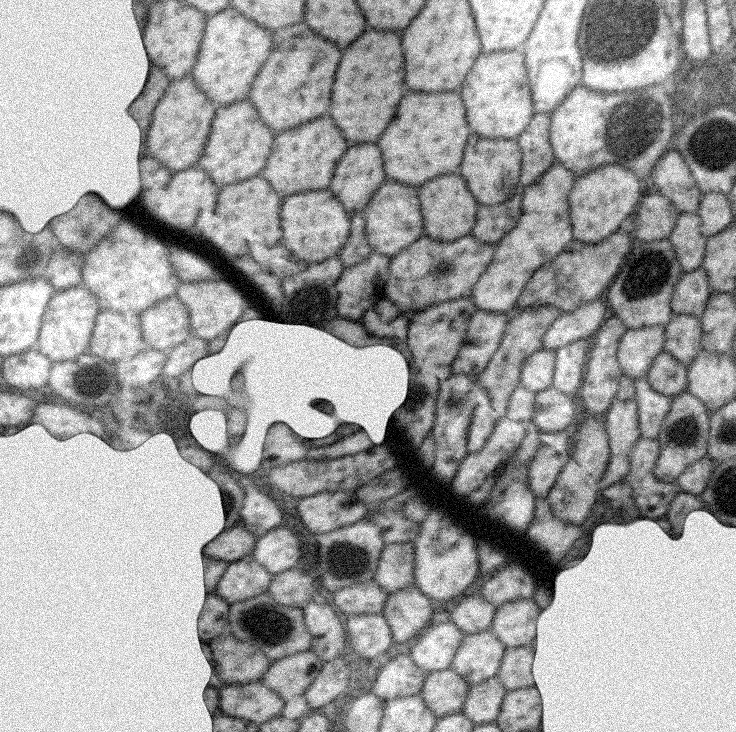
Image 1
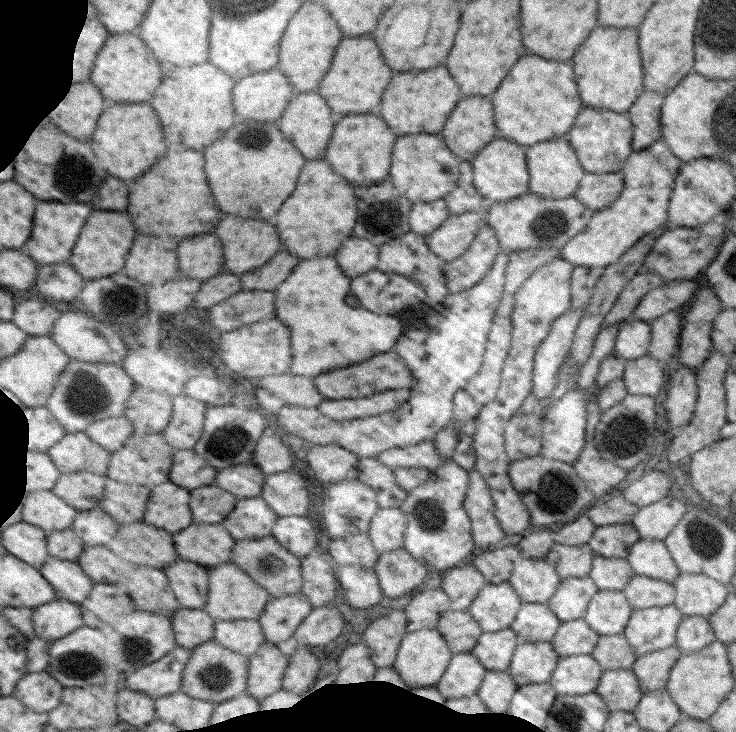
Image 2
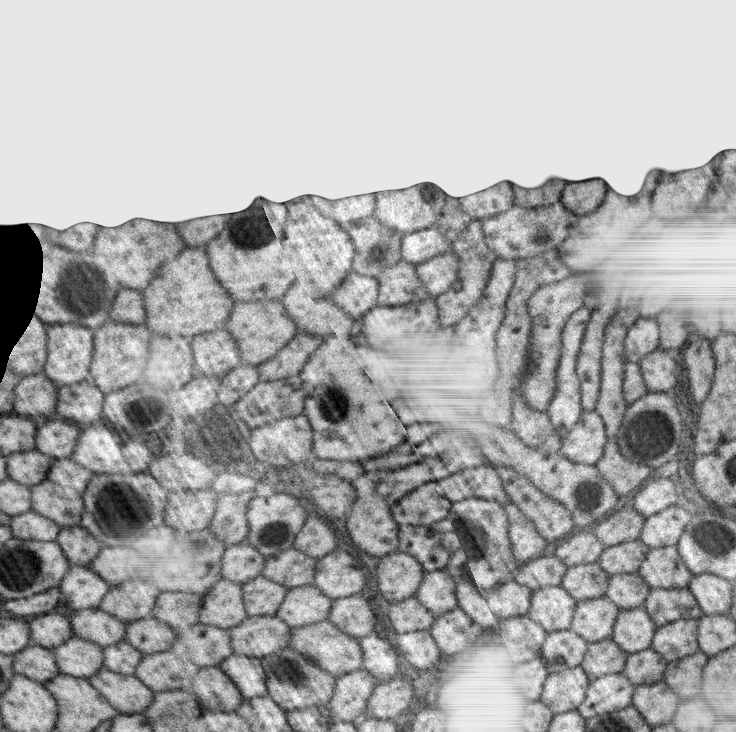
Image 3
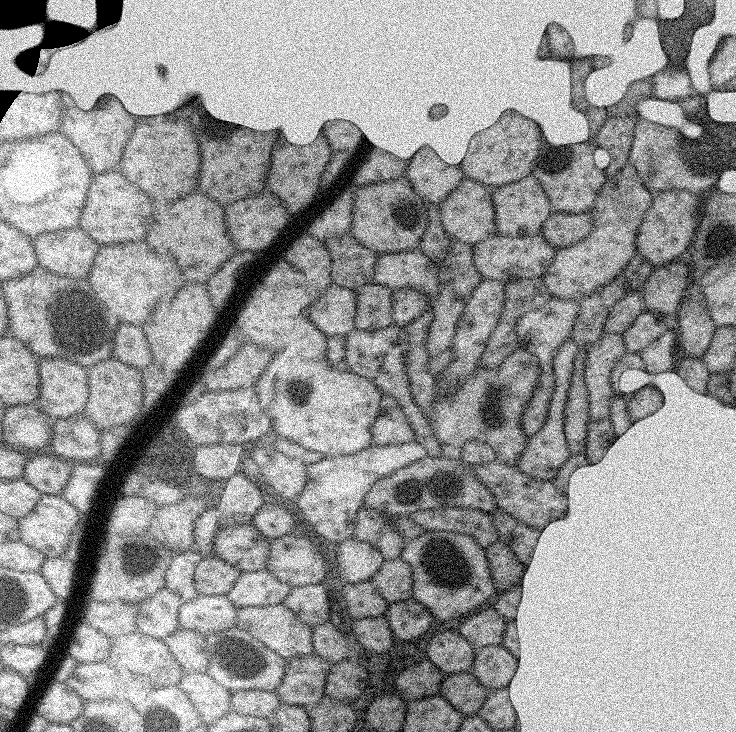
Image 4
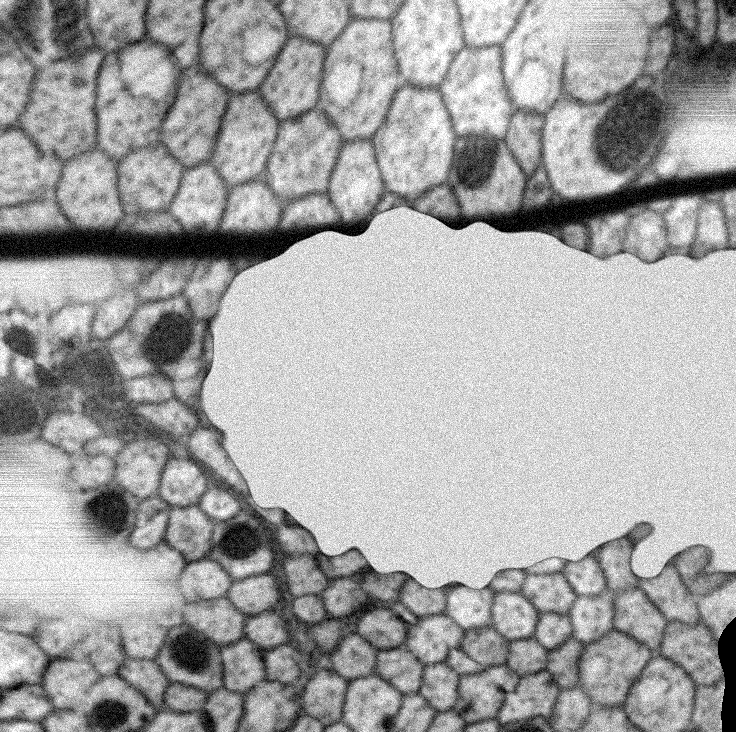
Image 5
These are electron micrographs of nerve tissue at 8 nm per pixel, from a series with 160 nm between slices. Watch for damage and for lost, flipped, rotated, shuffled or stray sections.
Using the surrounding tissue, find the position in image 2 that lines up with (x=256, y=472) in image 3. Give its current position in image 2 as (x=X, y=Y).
(x=224, y=376)

